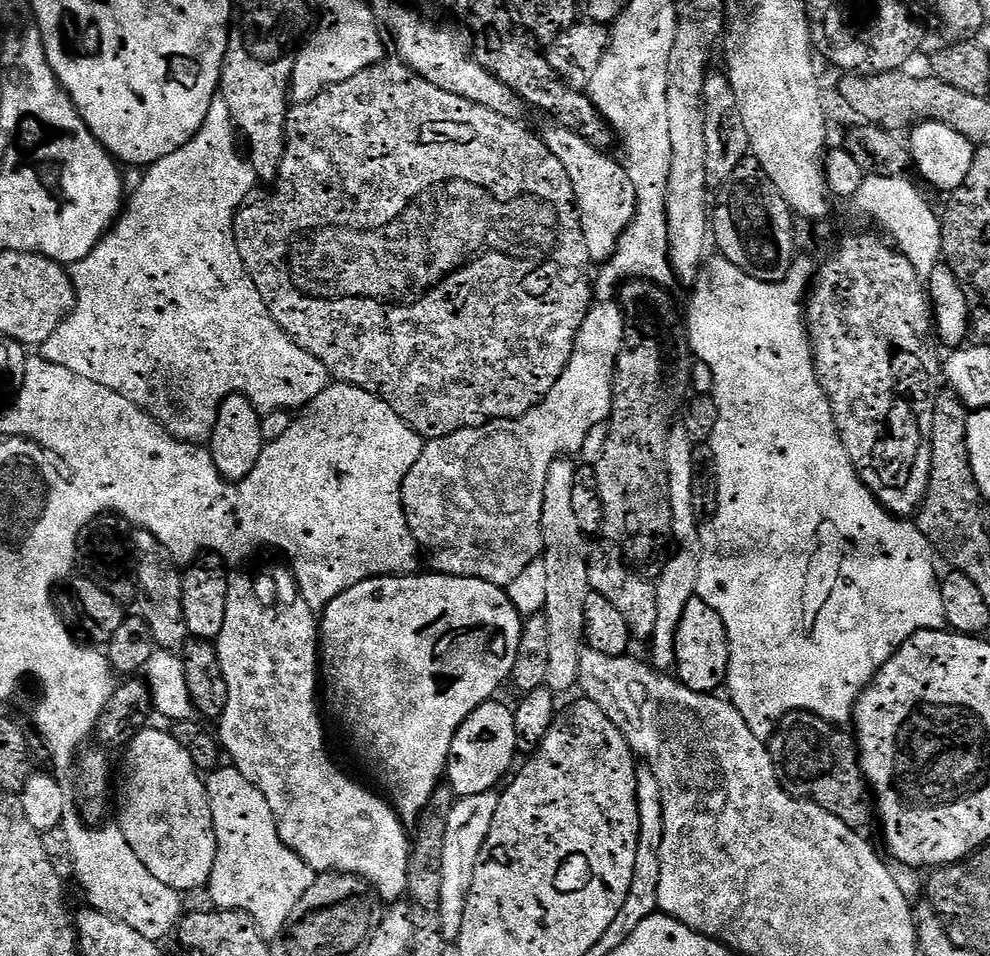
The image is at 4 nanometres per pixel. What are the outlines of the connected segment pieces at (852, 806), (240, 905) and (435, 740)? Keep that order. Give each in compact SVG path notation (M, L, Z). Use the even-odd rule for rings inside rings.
M791 712L780 720L776 733L767 741L768 752L772 755L774 770L780 777L786 791L792 796L799 796L801 800L809 800L832 812L834 818L846 822L846 826L857 830L864 830L868 823L874 820L874 804L870 799L870 789L864 780L864 772L860 768L860 758L855 739L851 735L843 736L843 731L826 723L809 712Z
M221 766L207 773L206 783L216 831L216 861L206 892L212 895L212 900L216 903L213 905L217 909L232 908L236 912L250 914L265 938L275 938L286 926L302 894L306 894L306 890L314 886L318 874L305 860L298 858L294 850L284 845L274 822L274 814L270 814L270 802L262 798L262 790L251 784L235 766Z
M427 574L420 576L379 576L370 578L366 582L358 582L358 586L350 586L338 598L334 598L326 607L318 620L320 629L320 678L322 692L328 695L328 704L336 715L338 723L344 727L346 735L352 739L352 748L372 767L376 780L381 784L383 795L387 797L393 808L413 808L419 810L430 802L436 788L441 787L448 771L448 759L450 758L450 746L454 742L454 734L478 710L478 706L485 704L487 700L497 695L503 684L509 683L514 662L518 654L518 642L524 629L522 617L508 597L503 587L491 584L491 579L481 578L476 574Z

